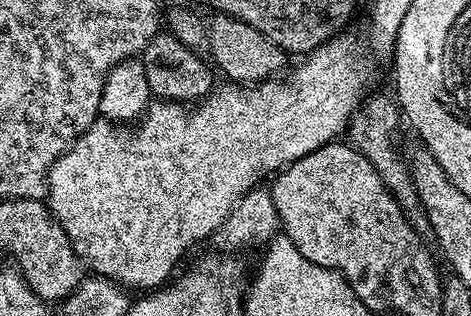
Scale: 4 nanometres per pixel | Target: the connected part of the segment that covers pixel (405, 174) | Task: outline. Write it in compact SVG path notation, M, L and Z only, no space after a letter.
M370 94L362 102L352 119L349 120L348 142L361 151L363 157L367 157L367 161L371 161L371 165L375 167L389 192L397 198L401 210L408 215L409 224L417 231L417 234L422 237L428 236L430 230L427 213L421 207L421 202L417 196L410 164L407 159L401 156L401 149L397 145L397 130L403 127L401 108L392 94L372 95Z

